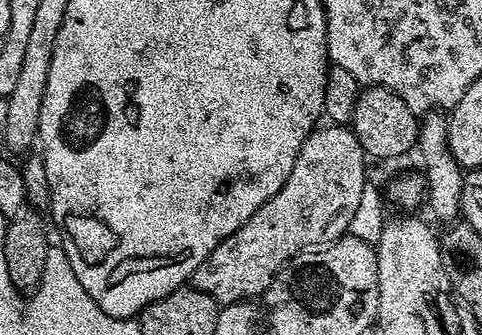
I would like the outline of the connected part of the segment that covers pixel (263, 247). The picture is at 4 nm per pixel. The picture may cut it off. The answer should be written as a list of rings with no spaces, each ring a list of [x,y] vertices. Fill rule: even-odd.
[[[323,123],[305,139],[285,187],[273,195],[233,235],[229,235],[193,271],[190,284],[218,301],[220,306],[234,301],[259,299],[286,261],[305,249],[336,241],[350,227],[364,187],[369,184],[363,166],[365,154],[355,130],[347,125]]]

